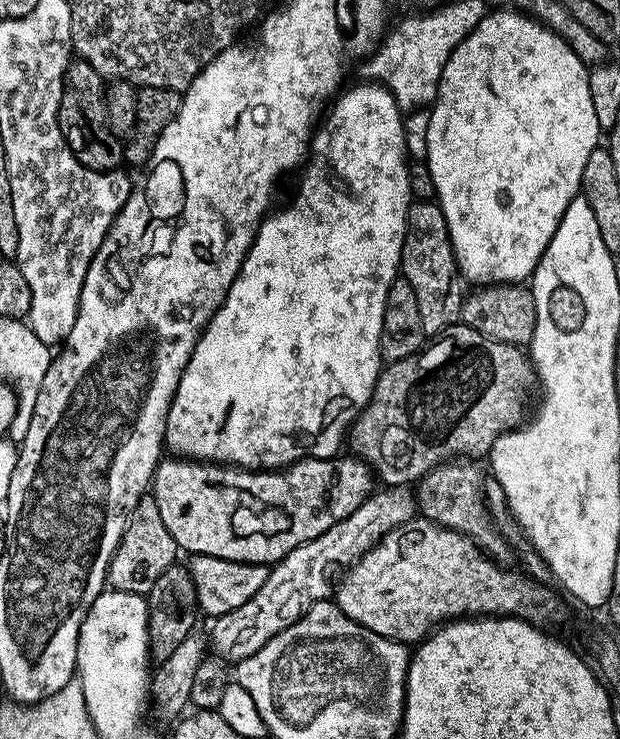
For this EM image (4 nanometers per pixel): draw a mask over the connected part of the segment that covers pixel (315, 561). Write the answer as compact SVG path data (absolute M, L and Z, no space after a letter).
M384 486L373 491L368 500L354 510L354 514L330 526L330 530L318 538L290 550L290 554L269 571L262 590L258 590L250 602L242 602L238 610L215 617L213 624L216 625L210 631L211 643L216 643L215 655L228 662L239 662L262 650L270 638L282 634L282 630L300 619L311 604L329 599L341 573L365 556L386 533L404 527L417 512L418 500L411 487Z

